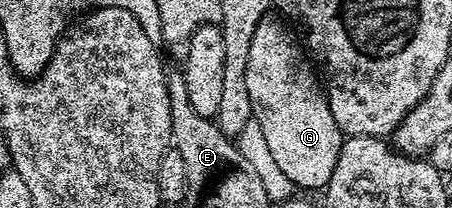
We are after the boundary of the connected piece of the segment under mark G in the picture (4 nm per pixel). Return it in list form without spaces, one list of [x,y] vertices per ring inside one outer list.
[[[268,16],[261,24],[257,24],[257,32],[253,32],[253,45],[249,47],[245,84],[249,88],[251,113],[257,124],[261,124],[261,133],[265,136],[265,144],[269,153],[273,155],[273,160],[277,160],[277,168],[281,168],[281,172],[289,176],[292,187],[322,191],[333,176],[333,168],[337,164],[337,156],[343,147],[345,135],[340,130],[337,120],[333,120],[333,112],[327,103],[324,87],[317,74],[315,79],[315,74],[311,71],[312,63],[304,47],[297,38],[295,43],[294,36],[286,30],[288,27],[282,21],[274,22],[273,18]]]

